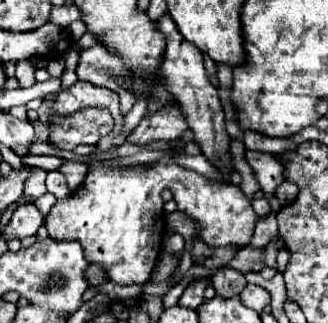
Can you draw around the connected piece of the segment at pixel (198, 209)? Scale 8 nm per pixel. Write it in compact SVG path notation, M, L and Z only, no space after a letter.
M79 80L73 84L69 91L59 91L57 93L55 109L59 113L67 115L67 113L71 113L75 109L83 109L83 107L89 107L89 105L103 105L103 107L107 107L113 113L115 129L103 141L99 141L95 145L95 151L91 155L93 159L87 163L89 171L87 171L87 177L85 177L83 185L77 191L73 191L73 195L69 195L65 199L57 199L57 203L53 205L49 215L45 217L45 227L49 231L49 237L63 239L63 241L77 239L85 247L87 259L91 259L91 263L99 263L99 265L105 267L105 271L109 275L109 281L113 281L117 285L143 285L143 283L149 281L151 271L154 270L158 260L160 243L162 241L161 235L166 226L165 222L163 222L165 221L163 212L164 201L161 199L161 191L165 187L169 187L173 199L177 201L177 209L197 221L199 239L195 239L195 243L193 243L193 262L200 262L210 257L212 255L212 247L217 247L217 245L229 245L229 243L233 243L233 245L247 245L251 235L253 235L253 227L255 227L257 215L255 215L255 211L253 211L253 207L251 207L251 203L249 203L245 193L237 185L209 181L203 175L197 175L197 173L177 165L169 151L161 151L163 157L159 157L155 163L149 163L149 165L131 165L131 167L103 165L105 161L99 159L97 155L99 153L111 153L115 149L113 139L117 139L121 135L123 121L125 121L125 115L119 109L119 95L109 95L109 93L111 91L105 89L105 87L95 87L91 83Z

